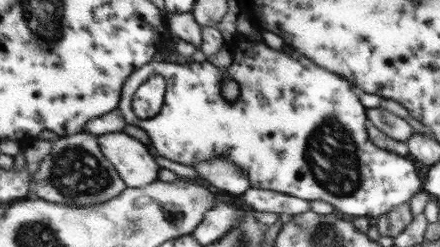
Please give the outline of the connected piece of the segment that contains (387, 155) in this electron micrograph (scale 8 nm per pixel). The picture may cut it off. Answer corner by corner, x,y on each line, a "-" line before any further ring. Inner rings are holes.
258,31
259,34
254,35
252,39
242,39
247,42
247,45
250,46
250,49
247,51
245,50
245,46
241,46
236,48
236,51
234,51
233,55
233,62
230,67
227,67
224,69
224,72
222,70
213,71
210,69
209,64
203,63
203,62
194,62
189,60
189,62
185,64
178,64
177,62
166,62
164,59
162,61
154,61
152,60
150,63
147,63
146,65
143,65
140,69
138,69
129,79
126,81
126,84
123,88
123,101
119,104
120,111
122,112
122,115
126,118
126,121
128,124
137,125
138,127
141,127
148,133
151,139
151,145
156,148
156,151
158,153
158,156
165,157
166,159
169,159
170,161
175,161
176,163
182,163
182,165
190,165
190,167
193,167
193,165
197,165
199,161
206,161
207,159
213,159
213,157
221,157
221,159
228,159
228,161
231,161
234,165
237,165
242,171
245,172
245,174
248,176
249,182
250,182
250,188
254,189
270,189
272,191
280,191
280,193
286,193
286,195
292,195
292,197
300,197
300,199
306,199
306,201
314,201
314,199
320,199
320,201
326,201
326,203
329,203
334,207
336,213
340,213
340,215
350,215
351,218
352,215
354,217
367,217
367,218
378,218
380,216
384,216
386,213
390,213
393,211
393,209
400,208
401,205
406,203
406,201
410,201
410,197
414,197
416,193
420,193
422,191
422,181
420,181
420,175
416,173
416,167
414,167
414,163
410,163
410,159
406,159
404,156
400,156
397,153
394,153
390,150
380,149
379,146
377,146
371,139
370,133
368,133
368,121
370,120
369,117
366,117
366,107
360,103
360,99
358,99
358,95
352,91
352,82
348,81
344,76
341,76
340,74
337,74
336,72
331,72
330,70
324,69
322,66
318,65
316,62
313,62
310,58
304,57
303,53
300,53
300,50
294,50
290,53
284,52
283,49
281,50
275,50
270,48
267,44
265,44
263,39
260,39
261,33
-
151,75
162,75
162,77
166,80
167,88
165,91
165,98
160,110
160,113
157,113
154,115
154,117
151,117
150,119
144,120
144,119
138,119
136,117
136,114
133,112
132,107
132,100
134,92
144,83
-
225,75
229,75
238,83
239,85
239,94
237,99
235,100
226,100
226,98
223,98
221,96
220,92
220,84
221,80

